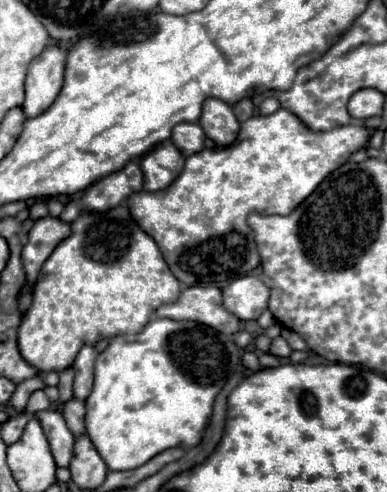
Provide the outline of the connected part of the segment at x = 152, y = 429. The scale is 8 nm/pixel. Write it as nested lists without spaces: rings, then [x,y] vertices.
[[[152,318],[140,334],[112,338],[96,358],[94,388],[86,398],[86,434],[108,470],[132,470],[168,448],[198,446],[212,416],[214,398],[236,370],[242,370],[240,350],[228,336],[198,322]]]

